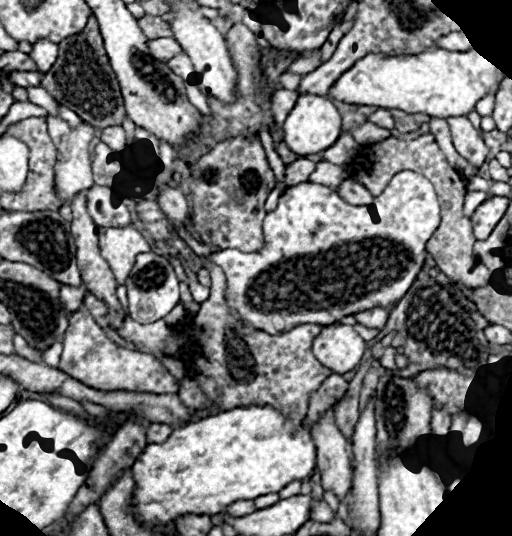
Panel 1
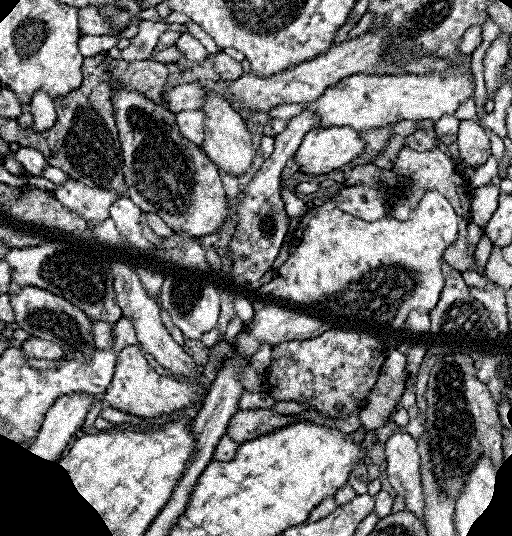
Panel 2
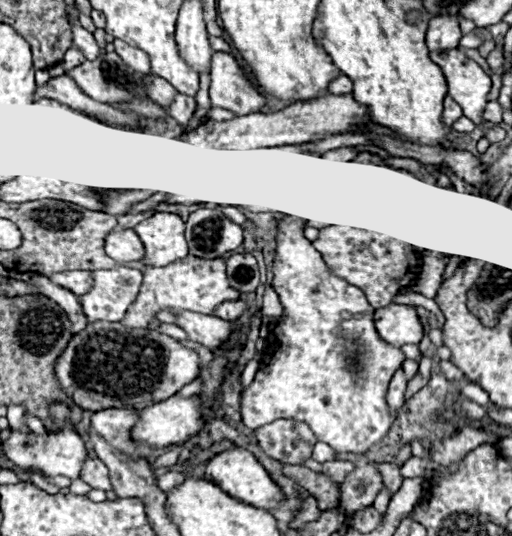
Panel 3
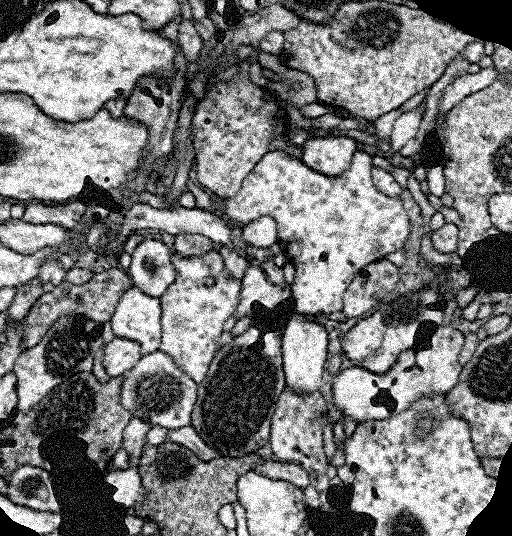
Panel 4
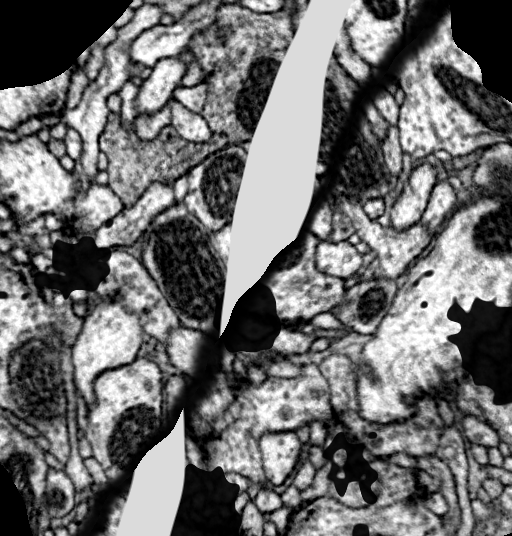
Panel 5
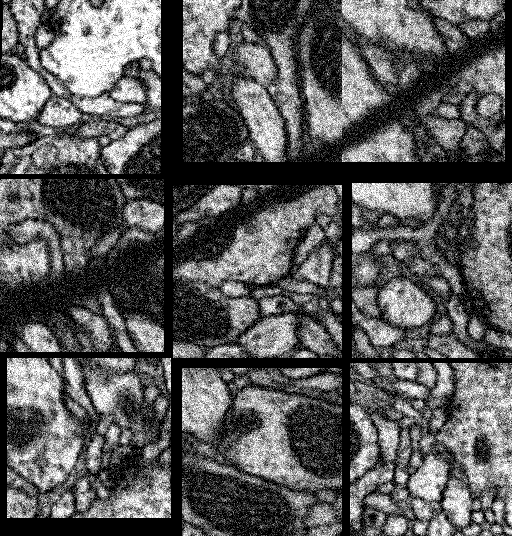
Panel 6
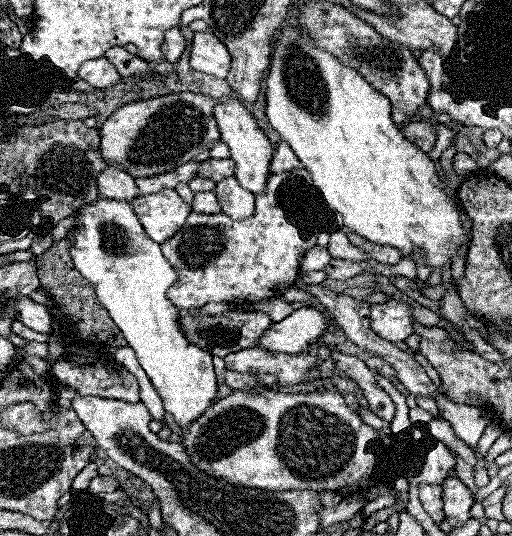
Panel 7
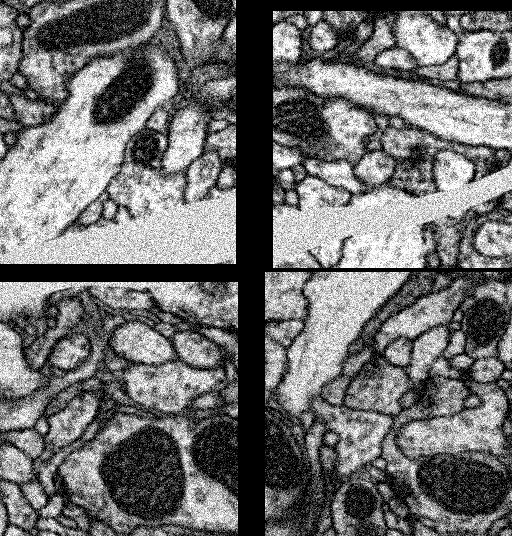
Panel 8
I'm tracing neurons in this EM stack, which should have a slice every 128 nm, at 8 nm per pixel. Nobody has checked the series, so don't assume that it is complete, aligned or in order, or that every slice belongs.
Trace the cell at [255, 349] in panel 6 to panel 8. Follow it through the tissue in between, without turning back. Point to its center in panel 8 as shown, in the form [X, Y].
[132, 340]

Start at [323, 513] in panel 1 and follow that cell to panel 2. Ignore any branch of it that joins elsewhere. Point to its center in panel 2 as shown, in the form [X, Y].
[385, 502]

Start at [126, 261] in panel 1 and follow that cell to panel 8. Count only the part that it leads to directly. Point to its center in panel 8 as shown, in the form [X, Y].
[319, 201]

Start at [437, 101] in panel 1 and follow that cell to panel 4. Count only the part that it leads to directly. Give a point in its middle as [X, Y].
[361, 394]

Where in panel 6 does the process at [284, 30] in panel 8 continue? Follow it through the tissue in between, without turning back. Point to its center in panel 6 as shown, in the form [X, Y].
[256, 59]

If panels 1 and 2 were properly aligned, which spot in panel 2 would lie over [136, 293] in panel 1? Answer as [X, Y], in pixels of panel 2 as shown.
[179, 313]

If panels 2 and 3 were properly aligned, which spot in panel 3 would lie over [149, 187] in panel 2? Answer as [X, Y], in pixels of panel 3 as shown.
[104, 342]

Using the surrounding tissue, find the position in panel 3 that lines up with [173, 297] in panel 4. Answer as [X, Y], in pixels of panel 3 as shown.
[191, 266]

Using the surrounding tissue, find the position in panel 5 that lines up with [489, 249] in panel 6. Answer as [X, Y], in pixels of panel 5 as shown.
[353, 509]

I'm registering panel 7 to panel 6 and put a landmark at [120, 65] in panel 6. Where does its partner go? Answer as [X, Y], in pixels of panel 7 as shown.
[102, 51]

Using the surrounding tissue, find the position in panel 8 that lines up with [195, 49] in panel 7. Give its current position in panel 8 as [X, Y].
[290, 45]

